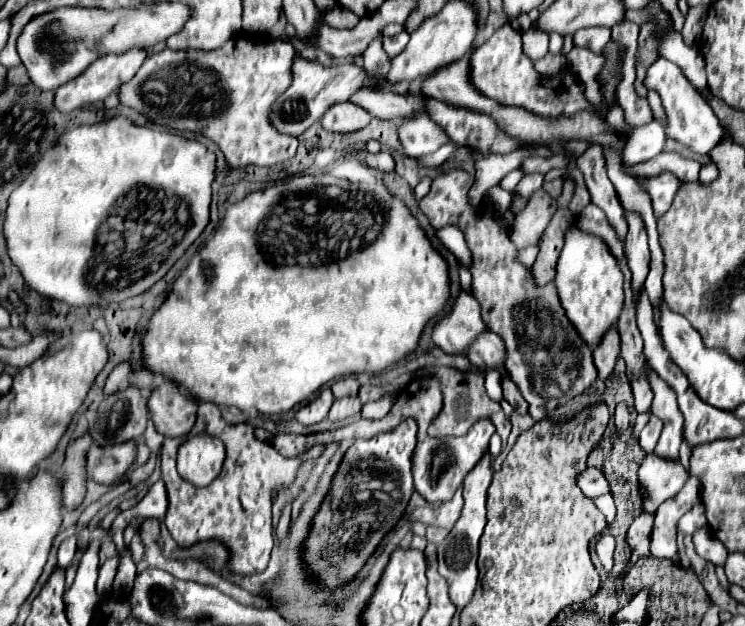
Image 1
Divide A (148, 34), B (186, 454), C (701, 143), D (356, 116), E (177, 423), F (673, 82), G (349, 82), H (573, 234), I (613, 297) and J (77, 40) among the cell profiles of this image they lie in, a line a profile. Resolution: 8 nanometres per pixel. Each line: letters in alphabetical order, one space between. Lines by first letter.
A J
B
C F
D
E
G
H I

